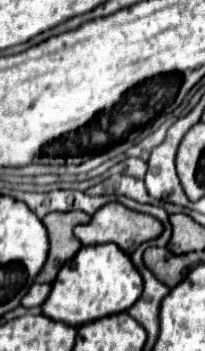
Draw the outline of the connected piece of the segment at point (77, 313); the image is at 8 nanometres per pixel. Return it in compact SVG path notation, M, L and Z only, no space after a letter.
M88 245L82 247L70 261L62 265L46 303L42 303L42 313L54 321L62 321L72 327L80 327L94 319L122 313L130 309L142 295L142 277L132 265L130 257L122 253L116 245Z

